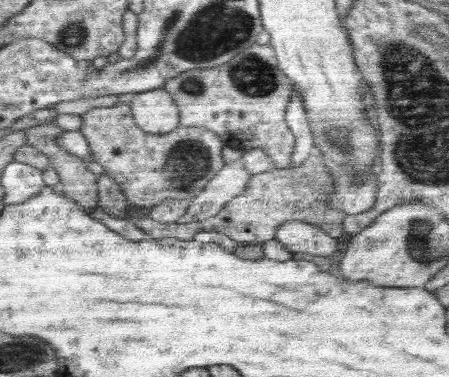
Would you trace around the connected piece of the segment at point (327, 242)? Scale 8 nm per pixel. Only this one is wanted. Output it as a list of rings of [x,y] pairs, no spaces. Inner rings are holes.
[[[300,221],[281,224],[275,238],[291,253],[304,252],[316,256],[336,256],[337,238],[328,236],[321,228]]]

